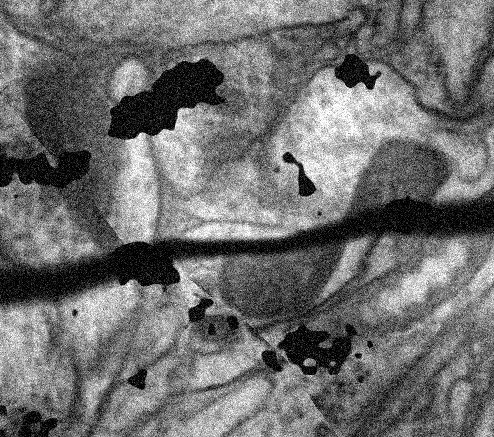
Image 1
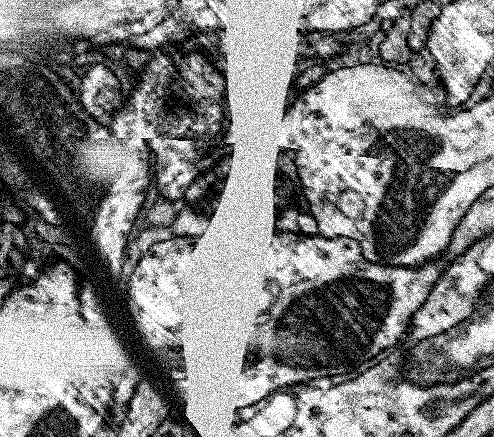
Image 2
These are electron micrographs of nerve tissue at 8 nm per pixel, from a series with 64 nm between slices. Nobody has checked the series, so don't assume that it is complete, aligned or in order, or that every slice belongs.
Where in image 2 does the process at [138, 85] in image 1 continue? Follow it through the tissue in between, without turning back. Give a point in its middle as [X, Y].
[97, 77]

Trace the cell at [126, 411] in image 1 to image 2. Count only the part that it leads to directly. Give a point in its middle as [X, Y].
[151, 403]

